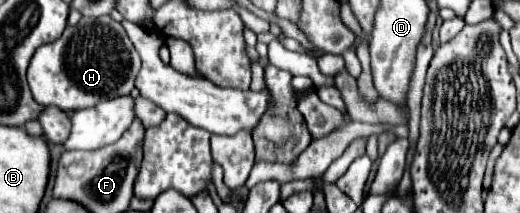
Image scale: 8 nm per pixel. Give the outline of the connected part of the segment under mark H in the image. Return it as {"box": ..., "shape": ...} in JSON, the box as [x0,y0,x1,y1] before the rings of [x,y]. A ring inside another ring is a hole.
{"box":[28,16,140,110],"shape":[[[110,16],[106,18],[82,18],[76,26],[68,26],[64,34],[36,50],[36,54],[30,60],[28,66],[28,84],[32,90],[32,96],[38,104],[42,106],[56,106],[60,110],[82,110],[96,106],[100,100],[110,100],[118,98],[124,94],[130,94],[134,88],[136,74],[140,70],[140,56],[134,50],[126,30],[122,28],[120,22],[112,20]]]}

